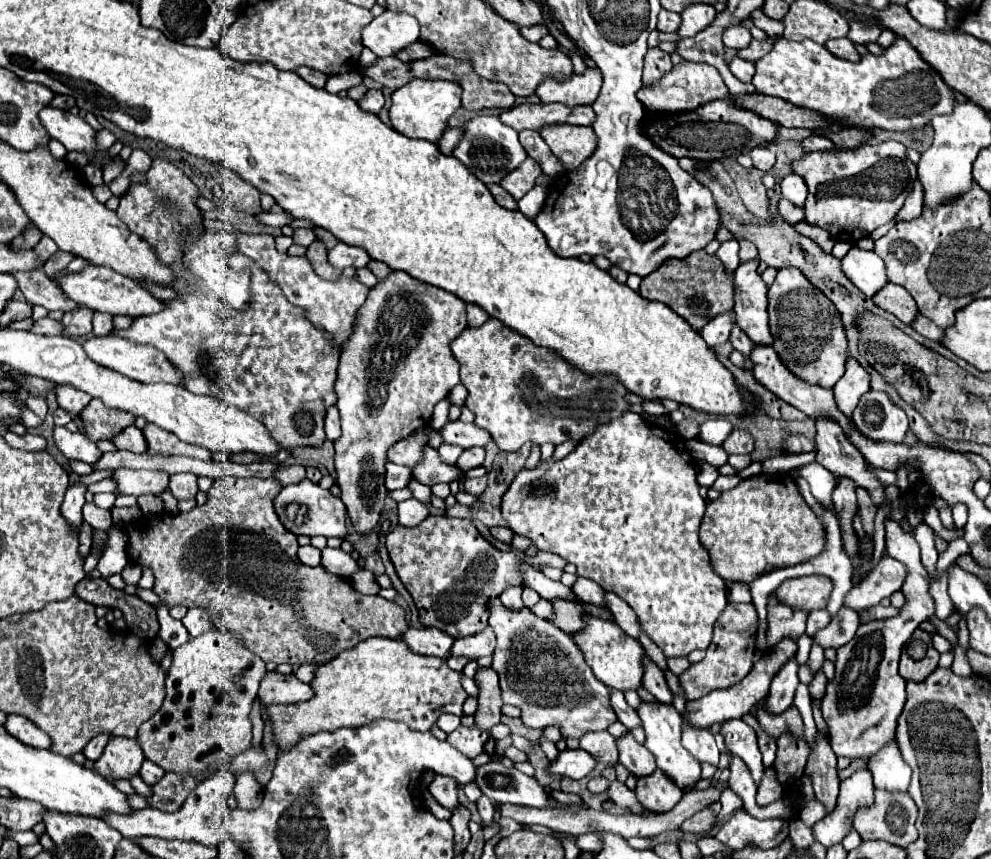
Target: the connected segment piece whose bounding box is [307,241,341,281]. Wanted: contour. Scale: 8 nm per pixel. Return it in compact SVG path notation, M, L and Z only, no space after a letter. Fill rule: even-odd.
M313 241L309 245L309 251L307 251L307 259L313 263L317 275L321 275L323 279L327 281L335 281L337 277L341 277L341 271L339 269L333 269L327 261L327 249L321 241Z

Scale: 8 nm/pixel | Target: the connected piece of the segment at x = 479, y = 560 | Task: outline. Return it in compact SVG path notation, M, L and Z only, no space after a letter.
M431 515L411 529L395 527L387 533L385 547L401 583L417 605L419 621L425 627L437 627L455 639L483 631L489 619L489 609L485 609L489 599L499 597L507 585L521 587L517 561L529 561L537 571L543 567L563 569L567 565L567 561L553 553L539 551L535 557L529 557L523 551L499 551L485 541L473 521L443 515Z

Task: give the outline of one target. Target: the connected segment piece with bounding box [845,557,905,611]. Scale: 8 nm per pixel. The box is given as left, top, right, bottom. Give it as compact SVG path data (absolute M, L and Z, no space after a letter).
M883 557L879 565L847 593L845 605L851 607L853 611L875 607L879 605L881 599L891 597L891 593L899 591L903 581L905 581L903 563L891 557Z

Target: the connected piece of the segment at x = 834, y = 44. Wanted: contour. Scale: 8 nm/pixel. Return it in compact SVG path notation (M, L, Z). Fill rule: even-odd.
M847 37L827 41L827 43L825 43L825 49L829 49L833 55L837 55L837 57L841 57L841 59L847 59L847 61L859 61L859 59L861 59L861 55L857 53L855 45L853 45Z

